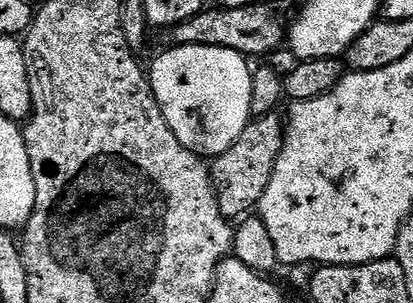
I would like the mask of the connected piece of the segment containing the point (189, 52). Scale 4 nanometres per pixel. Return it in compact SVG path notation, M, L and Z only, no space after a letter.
M178 45L163 50L164 54L150 65L152 94L174 135L192 153L215 159L225 153L242 135L248 122L253 120L250 99L252 98L252 75L254 72L249 58L226 47L202 47L201 45Z

